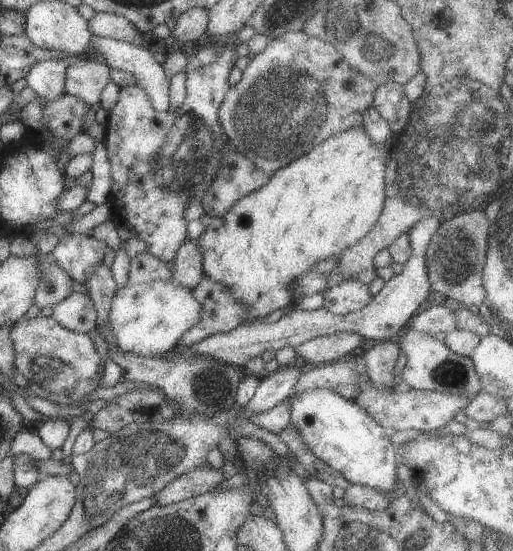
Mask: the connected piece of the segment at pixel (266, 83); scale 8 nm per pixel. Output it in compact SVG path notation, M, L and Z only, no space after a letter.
M288 32L282 37L272 40L254 59L251 59L248 66L243 70L241 80L228 90L219 107L219 120L223 131L229 135L230 145L235 150L243 153L258 169L269 174L275 174L281 167L296 161L312 147L318 145L324 139L339 134L348 128L362 128L363 111L373 103L376 88L379 85L371 79L357 72L345 59L338 53L338 50L328 42L309 36L306 32Z

